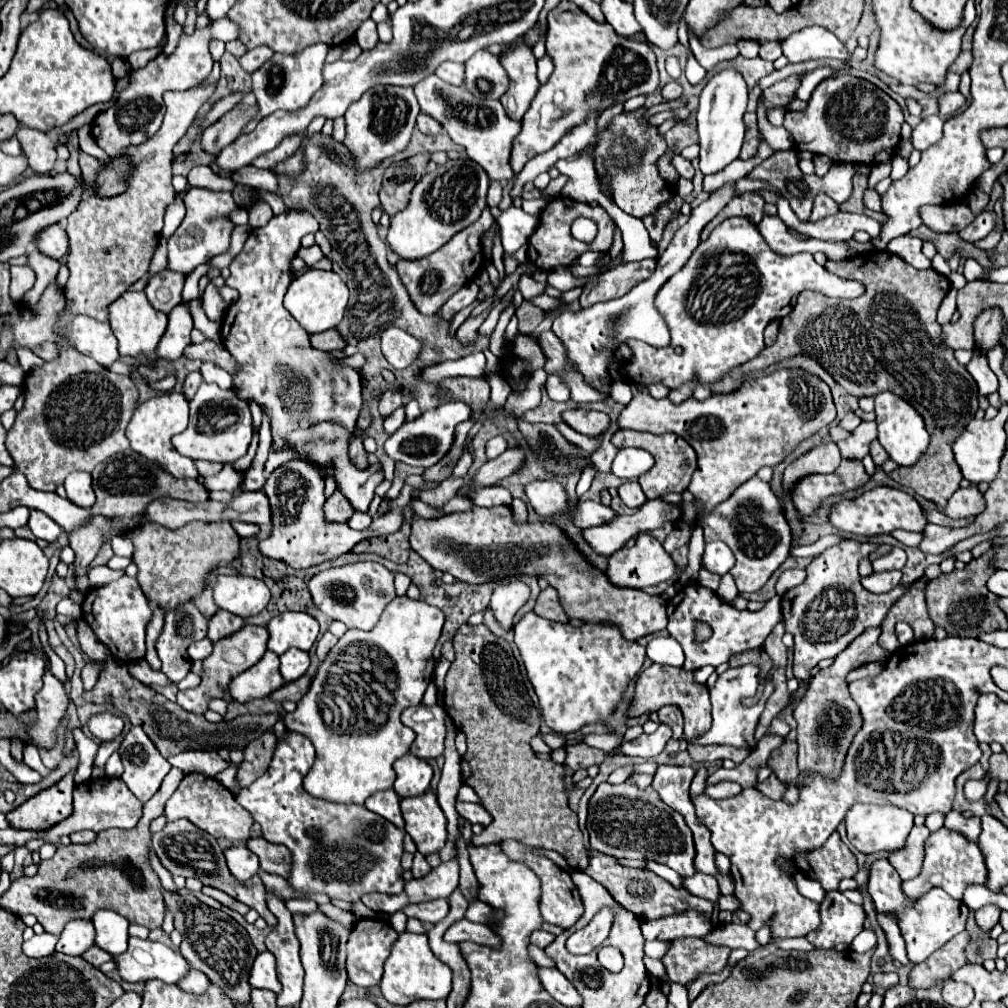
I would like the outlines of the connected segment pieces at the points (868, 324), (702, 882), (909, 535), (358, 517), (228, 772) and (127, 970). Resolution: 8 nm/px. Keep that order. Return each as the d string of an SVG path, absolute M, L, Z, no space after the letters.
M867 251L845 261L827 261L825 267L839 277L865 283L867 291L857 299L833 299L817 291L801 293L793 311L783 317L777 341L765 347L759 357L731 369L713 385L705 385L695 377L673 389L669 399L679 405L687 401L699 385L707 387L711 393L729 393L741 387L749 371L765 371L765 367L795 355L813 357L849 395L867 397L891 391L907 399L907 403L921 413L931 435L929 449L913 467L899 467L891 477L901 487L909 487L913 493L945 507L963 479L951 445L979 409L977 383L969 371L957 363L953 349L941 341L937 309L951 289L949 279L935 269L919 271L889 251Z
M695 873L695 877L689 877L683 883L689 889L689 893L693 893L697 897L703 897L703 899L709 899L709 901L717 901L719 895L721 895L717 879L707 877L705 873Z
M897 529L897 531L893 531L891 533L897 541L901 541L903 545L907 545L907 547L917 547L921 541L923 541L923 531L921 533L913 533L913 531L901 531L901 529Z
M355 511L348 521L348 525L355 530L363 530L369 527L371 522L372 518L368 514Z
M231 765L229 769L225 769L223 773L219 773L217 775L217 781L221 781L233 795L239 791L239 787L237 787L237 783L235 783L235 771L237 771L237 767L235 765Z
M129 939L129 949L115 957L117 969L125 981L159 979L163 983L177 983L189 973L189 963L179 951L149 939Z

